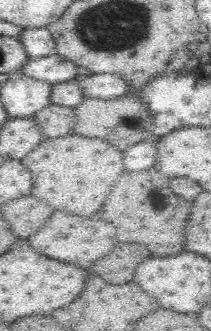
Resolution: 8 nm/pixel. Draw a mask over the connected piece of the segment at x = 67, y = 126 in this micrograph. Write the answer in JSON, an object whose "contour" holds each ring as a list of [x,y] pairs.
{"contour":[[[53,104],[45,107],[32,117],[37,121],[43,136],[52,139],[71,134],[75,122],[75,110]]]}

